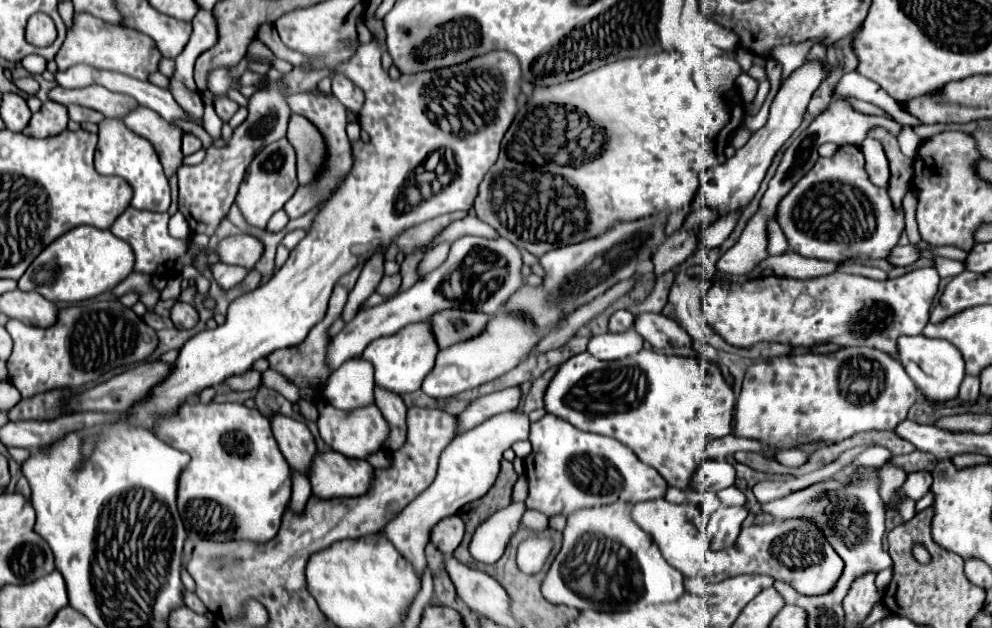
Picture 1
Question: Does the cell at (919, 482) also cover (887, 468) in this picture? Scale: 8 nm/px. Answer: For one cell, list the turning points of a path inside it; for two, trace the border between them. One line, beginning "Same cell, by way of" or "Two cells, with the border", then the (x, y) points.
Two cells, with the border (884, 502), (890, 502), (893, 499), (895, 492), (899, 490), (899, 488), (906, 482), (906, 479), (908, 479), (909, 474)

